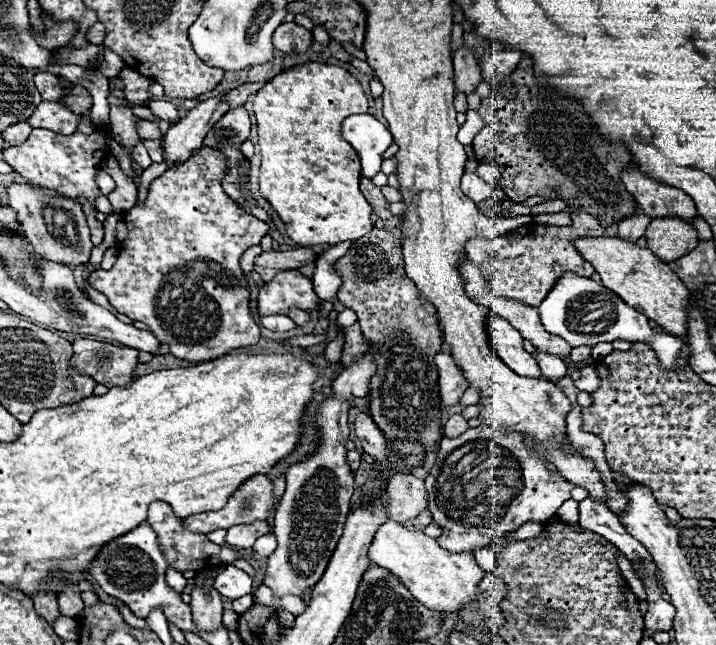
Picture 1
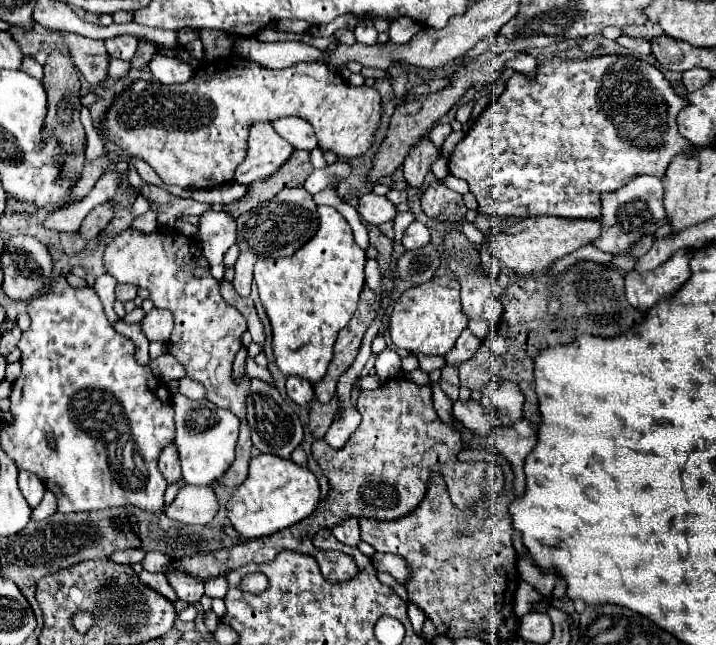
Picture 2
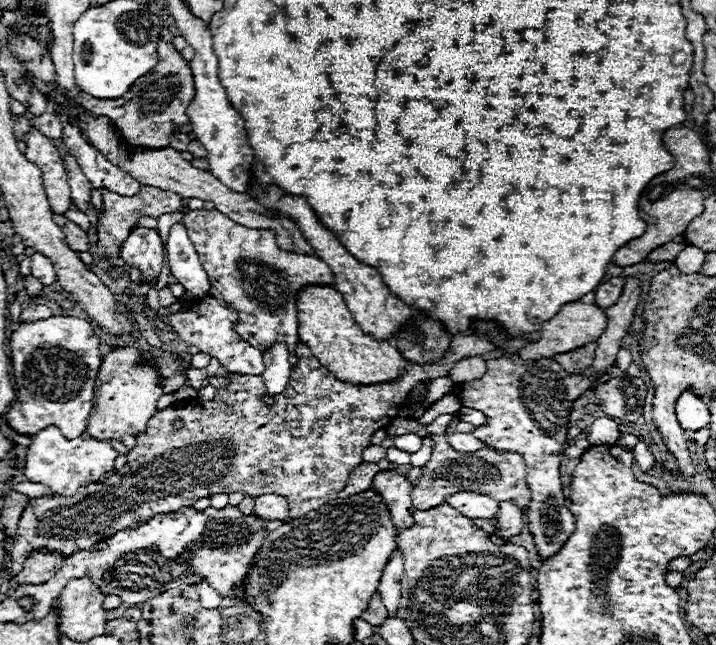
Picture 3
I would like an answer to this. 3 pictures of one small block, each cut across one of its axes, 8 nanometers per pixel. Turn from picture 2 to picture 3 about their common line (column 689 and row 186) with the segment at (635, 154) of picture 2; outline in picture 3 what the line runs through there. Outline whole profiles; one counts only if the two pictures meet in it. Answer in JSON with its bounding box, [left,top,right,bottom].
[98,186,184,258]

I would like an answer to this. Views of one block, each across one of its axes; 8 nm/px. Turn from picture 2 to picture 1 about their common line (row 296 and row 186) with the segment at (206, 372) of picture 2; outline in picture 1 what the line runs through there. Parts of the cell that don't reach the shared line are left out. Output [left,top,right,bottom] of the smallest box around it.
[88,146,268,362]

